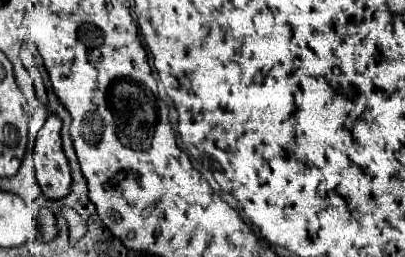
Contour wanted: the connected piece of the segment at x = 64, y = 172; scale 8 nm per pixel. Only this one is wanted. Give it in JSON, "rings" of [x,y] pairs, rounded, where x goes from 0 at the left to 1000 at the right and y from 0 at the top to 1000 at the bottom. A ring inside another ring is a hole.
{"rings":[[[119,447],[109,494],[89,525],[84,556],[84,650],[104,751],[119,774],[153,774],[173,751],[178,689],[173,642],[153,588],[148,549],[148,463],[138,447]]]}

